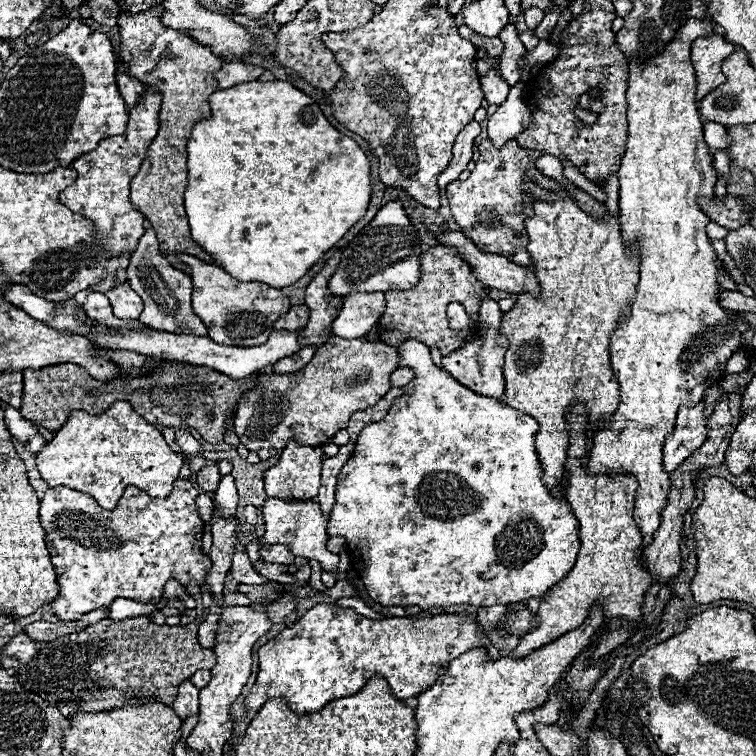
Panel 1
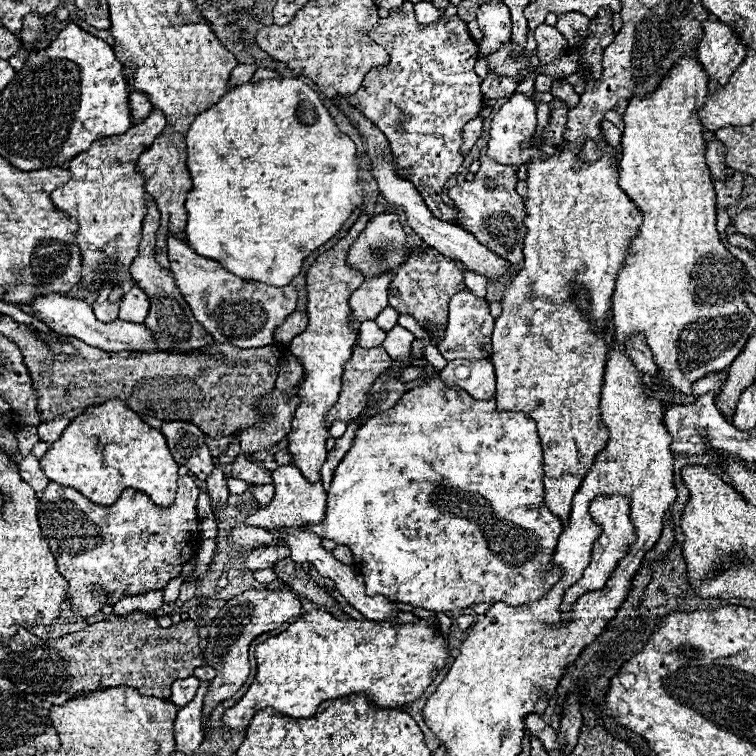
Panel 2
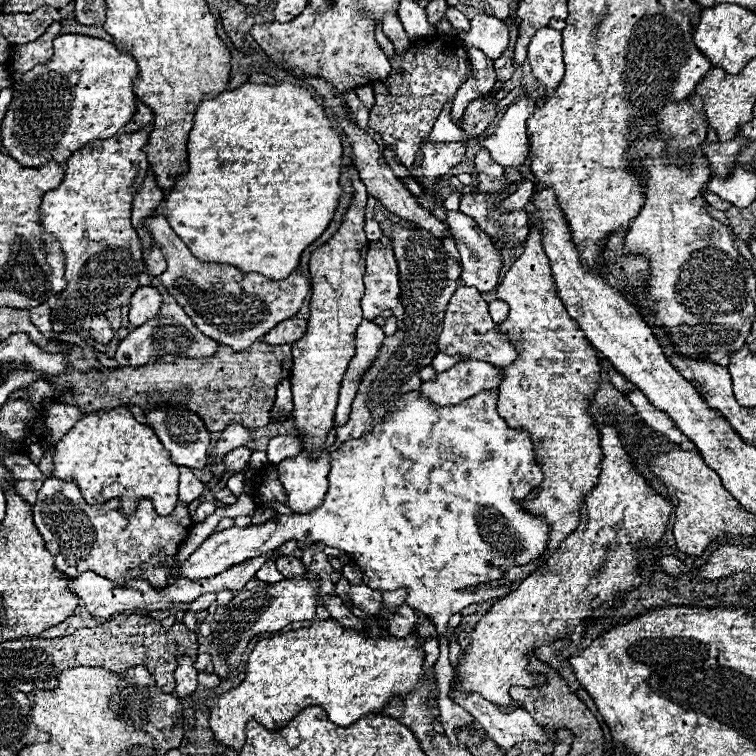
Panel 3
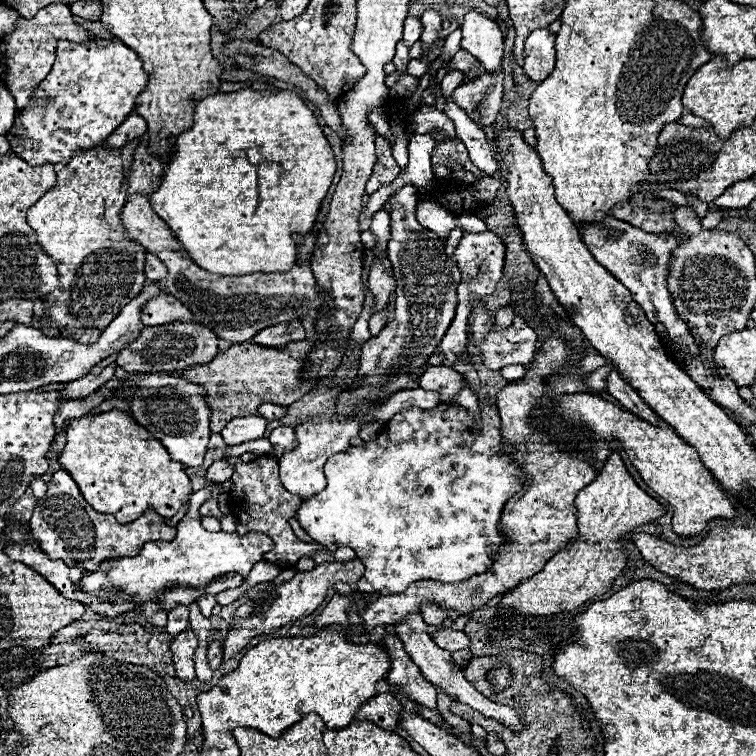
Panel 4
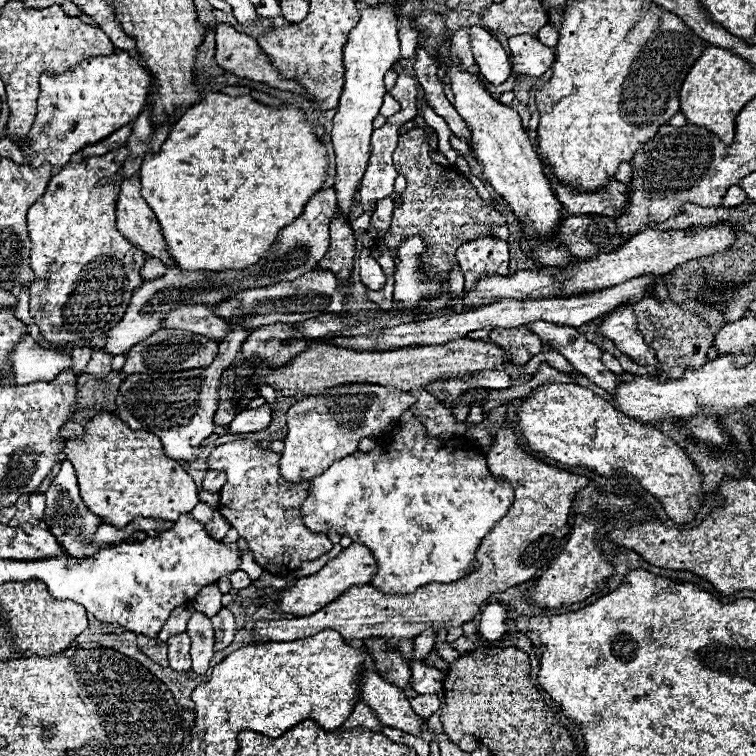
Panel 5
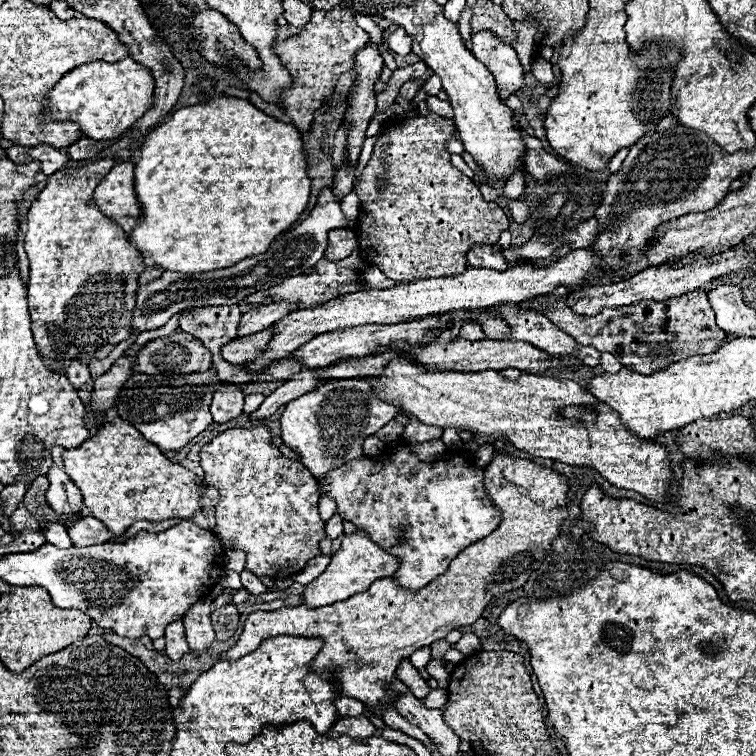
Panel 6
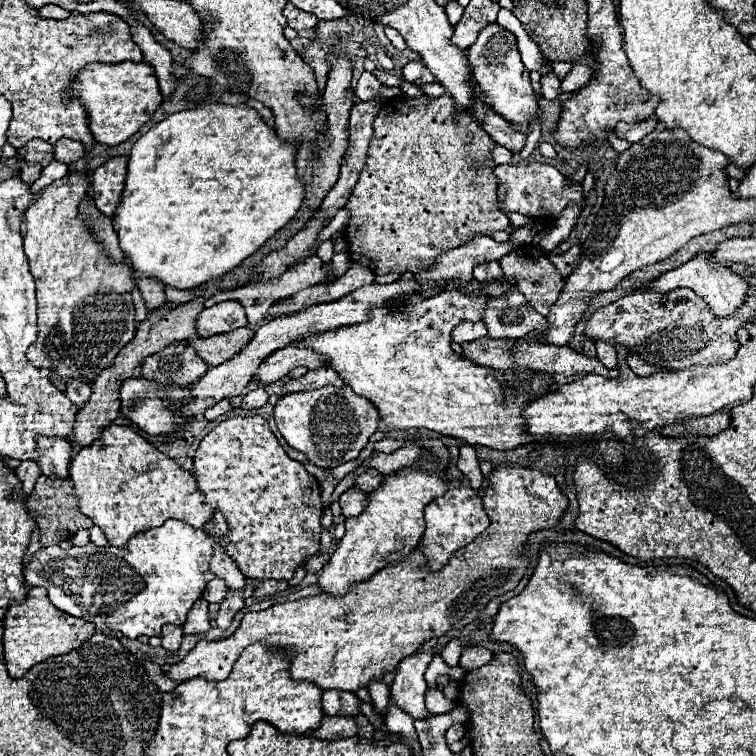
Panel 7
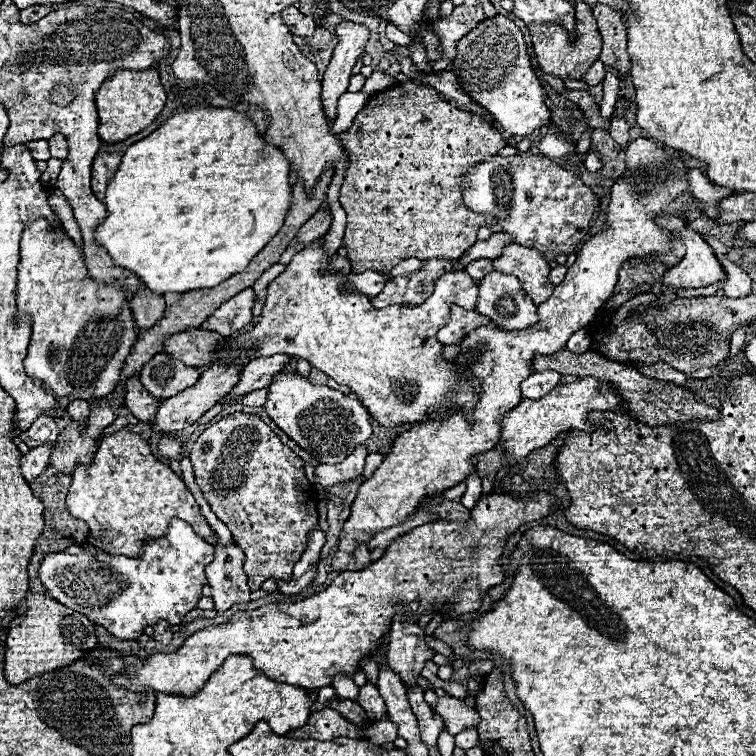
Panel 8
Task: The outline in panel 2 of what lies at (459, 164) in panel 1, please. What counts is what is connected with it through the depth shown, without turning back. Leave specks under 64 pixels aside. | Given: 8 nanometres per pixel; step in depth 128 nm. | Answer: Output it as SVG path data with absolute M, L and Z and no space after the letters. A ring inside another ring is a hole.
M478 116L478 118L474 118L474 120L470 120L466 126L464 126L464 142L462 142L462 154L468 154L470 152L470 148L476 144L476 140L480 138L480 134L482 134L482 124L484 124L484 120L482 120L482 116Z

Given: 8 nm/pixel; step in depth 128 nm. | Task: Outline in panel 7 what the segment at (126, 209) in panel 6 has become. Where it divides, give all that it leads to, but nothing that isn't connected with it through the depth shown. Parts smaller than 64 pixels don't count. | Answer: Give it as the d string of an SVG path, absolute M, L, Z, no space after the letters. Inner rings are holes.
M116 156L94 170L92 196L94 196L98 210L110 218L114 216L114 208L118 206L118 200L122 196L126 166L128 166L128 158Z

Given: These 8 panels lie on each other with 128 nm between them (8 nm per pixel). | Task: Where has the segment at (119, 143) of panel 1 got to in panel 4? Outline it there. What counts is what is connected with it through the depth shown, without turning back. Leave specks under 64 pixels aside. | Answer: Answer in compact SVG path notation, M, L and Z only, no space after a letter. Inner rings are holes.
M138 138L118 150L106 148L90 148L74 154L74 158L58 172L58 182L52 190L48 190L30 210L28 210L28 224L36 232L38 244L58 268L58 288L46 294L44 300L44 316L52 326L64 328L68 332L78 330L104 330L114 316L142 290L146 276L144 276L144 254L146 250L140 244L128 240L124 226L120 222L120 212L126 202L128 192L122 192L126 180L126 168L130 168L132 154L138 146Z

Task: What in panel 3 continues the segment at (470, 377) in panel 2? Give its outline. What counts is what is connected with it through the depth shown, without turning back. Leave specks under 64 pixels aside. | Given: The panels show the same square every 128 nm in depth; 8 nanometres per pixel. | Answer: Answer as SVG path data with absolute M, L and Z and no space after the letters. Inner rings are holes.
M464 360L448 372L436 376L434 382L424 382L420 394L438 406L454 406L476 396L482 390L498 388L502 372L480 360Z

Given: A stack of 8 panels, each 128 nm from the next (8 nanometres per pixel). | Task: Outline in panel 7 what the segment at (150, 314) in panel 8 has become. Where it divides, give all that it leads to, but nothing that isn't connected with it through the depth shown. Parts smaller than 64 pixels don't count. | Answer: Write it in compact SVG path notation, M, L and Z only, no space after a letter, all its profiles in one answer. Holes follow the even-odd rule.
M142 278L138 280L138 290L144 298L144 306L148 312L160 308L160 304L164 304L164 286L160 280L150 280L150 278Z

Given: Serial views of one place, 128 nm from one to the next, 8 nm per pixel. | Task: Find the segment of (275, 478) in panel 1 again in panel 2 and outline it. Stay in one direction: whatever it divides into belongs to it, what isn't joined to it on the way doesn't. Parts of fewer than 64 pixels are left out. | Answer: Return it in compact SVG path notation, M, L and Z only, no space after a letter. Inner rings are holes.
M362 214L352 228L348 230L348 234L338 240L330 250L322 252L314 264L308 268L308 328L298 334L288 350L292 352L294 358L298 358L298 362L304 368L304 378L298 384L298 398L300 398L300 406L296 408L296 416L292 420L292 432L288 434L288 450L292 454L292 464L300 468L300 472L306 476L306 480L314 482L320 478L320 468L326 460L326 440L330 438L328 426L326 426L326 414L328 410L334 406L334 402L338 400L340 394L340 384L342 384L342 370L346 360L350 360L352 356L352 346L358 340L356 334L356 326L352 324L350 318L350 306L348 306L348 298L354 290L360 288L360 284L364 282L362 272L358 272L356 268L352 268L346 262L348 250L350 246L356 242L358 234L366 228L370 216ZM256 484L252 488L252 496L254 496L254 500L258 502L260 508L266 508L270 504L272 496L274 496L274 488L272 486L260 486L260 484Z

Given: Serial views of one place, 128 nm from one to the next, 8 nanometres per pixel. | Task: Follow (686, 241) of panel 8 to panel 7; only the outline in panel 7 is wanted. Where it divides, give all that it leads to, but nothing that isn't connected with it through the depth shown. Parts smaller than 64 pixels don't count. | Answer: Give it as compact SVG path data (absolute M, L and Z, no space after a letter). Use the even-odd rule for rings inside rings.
M698 252L692 260L682 264L678 270L660 274L660 278L652 280L646 290L666 294L666 292L672 292L674 288L694 288L694 292L698 292L700 296L706 296L706 302L710 304L710 308L714 308L714 312L718 312L718 316L728 316L746 298L748 284L742 280L742 276L732 274L730 268L722 268L710 252Z

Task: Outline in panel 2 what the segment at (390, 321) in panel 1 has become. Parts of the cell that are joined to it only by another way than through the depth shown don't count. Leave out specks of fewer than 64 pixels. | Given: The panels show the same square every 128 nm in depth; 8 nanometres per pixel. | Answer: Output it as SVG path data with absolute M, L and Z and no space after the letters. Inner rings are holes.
M426 248L426 256L410 256L396 272L396 278L390 284L390 306L398 314L410 314L418 320L418 324L426 326L426 322L434 324L446 324L446 308L450 302L450 296L456 292L462 292L464 276L462 270L442 254L438 254L434 248Z

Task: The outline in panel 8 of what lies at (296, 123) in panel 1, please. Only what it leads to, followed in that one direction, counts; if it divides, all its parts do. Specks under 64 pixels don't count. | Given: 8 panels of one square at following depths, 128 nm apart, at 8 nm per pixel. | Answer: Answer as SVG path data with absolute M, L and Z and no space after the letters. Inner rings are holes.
M204 108L170 116L150 136L134 142L108 182L106 218L94 230L96 246L102 246L114 266L136 274L156 294L182 294L210 288L246 264L280 230L292 204L288 184L288 160L264 144L256 126L244 114L230 108Z

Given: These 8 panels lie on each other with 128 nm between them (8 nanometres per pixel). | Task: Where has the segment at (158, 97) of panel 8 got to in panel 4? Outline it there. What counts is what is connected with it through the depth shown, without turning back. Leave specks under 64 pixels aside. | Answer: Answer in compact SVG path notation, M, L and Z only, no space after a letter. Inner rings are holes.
M64 40L56 48L56 62L50 74L34 90L32 104L24 110L18 110L14 128L6 134L12 152L24 158L30 166L68 164L76 152L102 144L102 140L106 140L106 136L110 136L126 120L126 116L134 112L136 98L146 88L146 80L148 76L140 58L122 42L100 40L94 44L70 44Z

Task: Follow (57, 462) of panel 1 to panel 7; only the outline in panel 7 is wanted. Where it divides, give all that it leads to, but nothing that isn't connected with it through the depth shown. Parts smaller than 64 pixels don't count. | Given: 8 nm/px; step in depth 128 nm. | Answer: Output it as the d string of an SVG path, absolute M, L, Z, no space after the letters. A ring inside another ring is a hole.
M112 424L106 428L90 448L72 456L68 470L78 510L92 518L114 548L124 548L130 538L158 528L168 518L178 518L204 530L214 514L212 508L204 504L196 478L128 426Z

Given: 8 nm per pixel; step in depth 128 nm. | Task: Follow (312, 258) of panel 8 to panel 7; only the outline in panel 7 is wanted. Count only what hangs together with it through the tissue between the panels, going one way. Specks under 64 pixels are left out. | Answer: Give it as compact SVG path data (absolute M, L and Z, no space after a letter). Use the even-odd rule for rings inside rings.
M446 290L428 300L422 300L414 306L392 306L392 308L370 308L370 320L340 326L326 332L306 334L294 340L294 346L312 348L316 354L328 358L328 366L360 396L366 396L378 410L382 422L396 430L406 428L428 428L442 436L454 436L468 444L482 444L494 450L512 450L516 446L528 442L550 442L550 440L534 440L524 428L522 408L534 398L544 396L546 392L554 392L556 384L546 384L544 378L532 380L532 394L524 394L506 384L506 380L498 380L496 372L484 366L476 366L474 362L462 360L450 348L450 328L458 324L458 320L482 320L484 296L470 296L460 290Z

